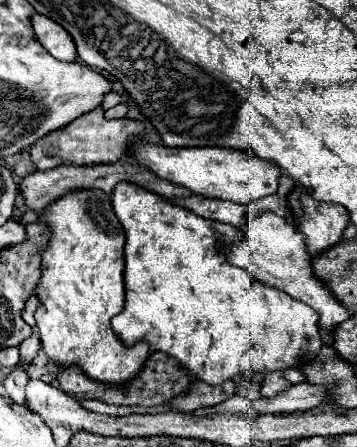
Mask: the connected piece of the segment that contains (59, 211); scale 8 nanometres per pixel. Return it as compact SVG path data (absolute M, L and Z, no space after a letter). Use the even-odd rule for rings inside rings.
M102 190L70 192L44 210L42 222L52 230L52 238L42 252L38 292L46 294L40 298L34 318L48 360L58 368L78 366L96 382L112 386L130 382L150 352L146 342L134 348L122 346L110 328L110 318L124 308L122 250L126 242L110 196Z

